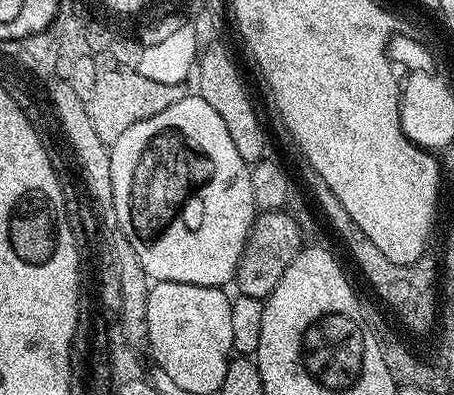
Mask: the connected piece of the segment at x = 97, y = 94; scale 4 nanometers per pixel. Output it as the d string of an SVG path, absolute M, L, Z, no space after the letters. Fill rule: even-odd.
M107 60L99 62L97 83L93 88L93 96L89 103L89 113L93 129L106 147L111 147L125 132L125 128L133 128L133 124L141 124L141 120L149 120L149 116L157 116L157 112L165 112L169 104L177 104L177 100L188 97L188 83L147 82L147 78L135 78L135 74L117 74L112 63Z

